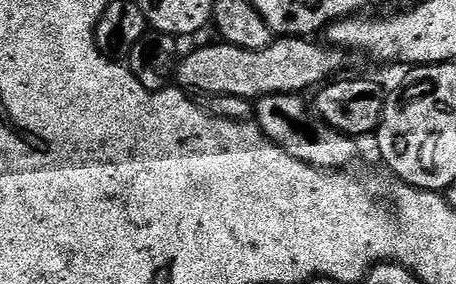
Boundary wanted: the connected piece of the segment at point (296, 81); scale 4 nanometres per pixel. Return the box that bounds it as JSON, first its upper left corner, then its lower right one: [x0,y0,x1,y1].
[172,36,343,102]

